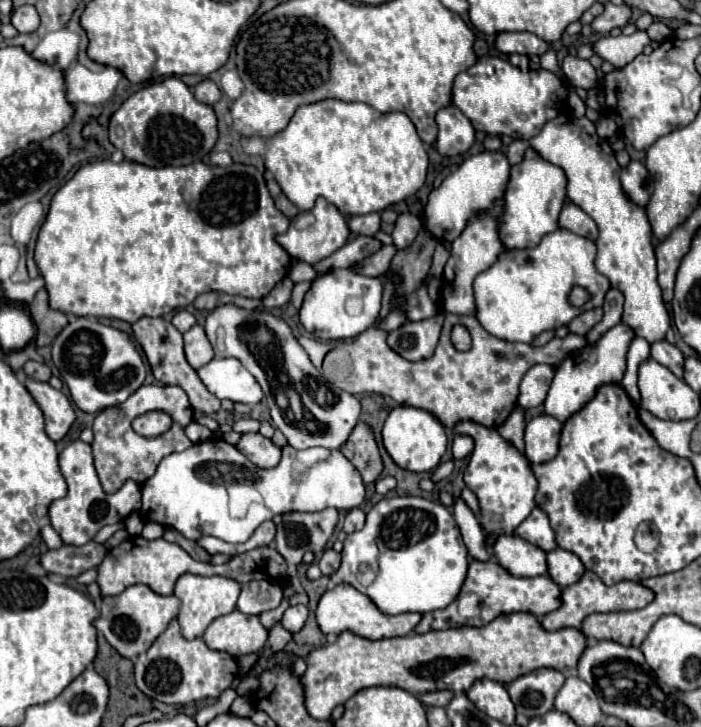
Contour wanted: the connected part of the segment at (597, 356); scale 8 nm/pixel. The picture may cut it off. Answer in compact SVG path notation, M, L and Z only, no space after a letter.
M618 324L618 326L610 328L592 348L582 348L582 350L574 352L574 358L568 356L556 368L556 376L552 380L550 392L544 402L546 414L554 416L560 422L566 422L574 412L578 412L586 402L590 402L594 398L594 394L600 386L620 384L622 376L626 372L626 352L628 352L632 338L634 338L634 332L628 326Z

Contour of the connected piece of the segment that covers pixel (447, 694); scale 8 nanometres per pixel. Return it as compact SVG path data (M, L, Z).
M438 690L438 692L428 692L420 700L426 706L446 706L452 700L454 692L452 690Z

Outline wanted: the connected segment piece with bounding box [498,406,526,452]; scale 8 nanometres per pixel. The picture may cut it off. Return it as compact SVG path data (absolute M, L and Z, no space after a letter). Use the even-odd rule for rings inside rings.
M516 406L514 412L508 416L508 420L498 428L500 436L512 442L520 452L524 452L524 428L526 428L526 410L522 406Z

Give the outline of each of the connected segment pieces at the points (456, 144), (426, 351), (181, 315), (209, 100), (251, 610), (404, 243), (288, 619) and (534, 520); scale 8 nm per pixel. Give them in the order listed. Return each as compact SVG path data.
M454 104L436 112L436 124L438 124L436 150L440 156L464 154L474 144L476 138L474 126Z
M434 314L420 322L406 322L400 328L392 330L386 338L388 346L402 358L416 362L430 358L440 338L444 314Z
M178 310L178 312L174 314L172 322L178 322L178 330L180 330L180 332L186 332L186 330L190 330L190 328L196 324L194 316L192 316L188 310Z
M202 80L200 84L196 84L196 88L192 88L192 94L194 94L194 98L198 102L212 106L212 104L216 104L220 100L222 92L220 92L220 88L212 80Z
M252 580L242 586L238 598L238 610L244 614L262 614L276 608L282 602L282 588L268 580Z
M410 212L400 214L398 220L396 220L396 226L394 226L392 234L390 234L396 250L408 248L414 242L414 238L416 238L416 234L418 234L420 228L422 228L422 222L420 222L418 216L414 216Z
M304 604L290 606L290 608L284 612L284 616L282 616L282 626L284 626L288 632L294 634L294 632L298 632L298 630L304 626L306 618L308 618L308 608L306 608Z
M534 508L532 514L518 526L516 534L524 540L528 540L530 544L542 548L544 552L550 552L556 548L556 536L554 530L550 526L550 520L546 516L546 512L542 512L540 508Z

